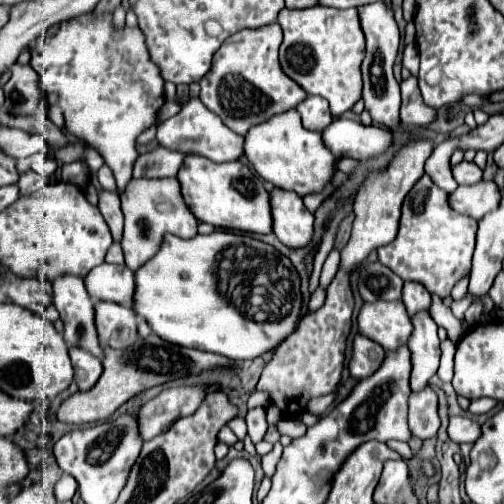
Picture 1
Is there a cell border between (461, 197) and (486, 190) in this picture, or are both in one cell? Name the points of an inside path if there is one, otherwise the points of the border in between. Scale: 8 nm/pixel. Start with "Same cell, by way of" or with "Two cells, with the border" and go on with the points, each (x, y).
Same cell, by way of (473, 194)

